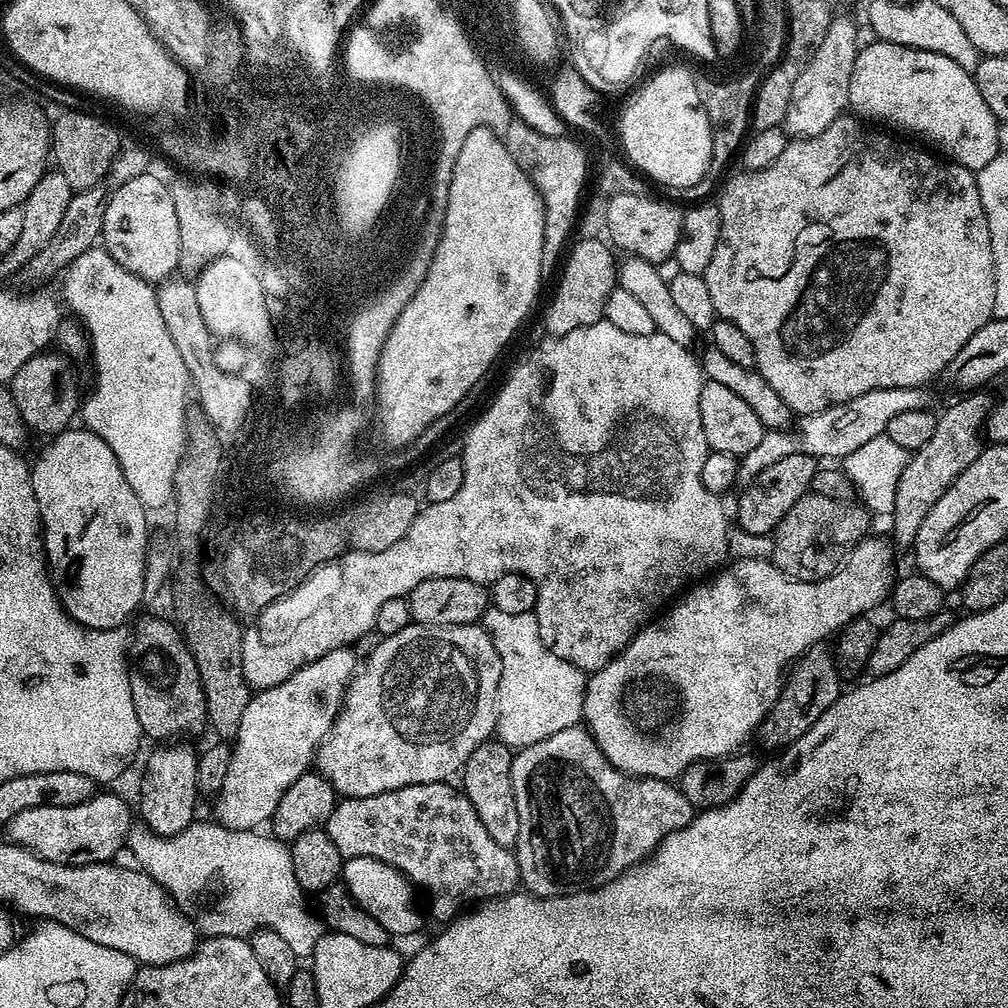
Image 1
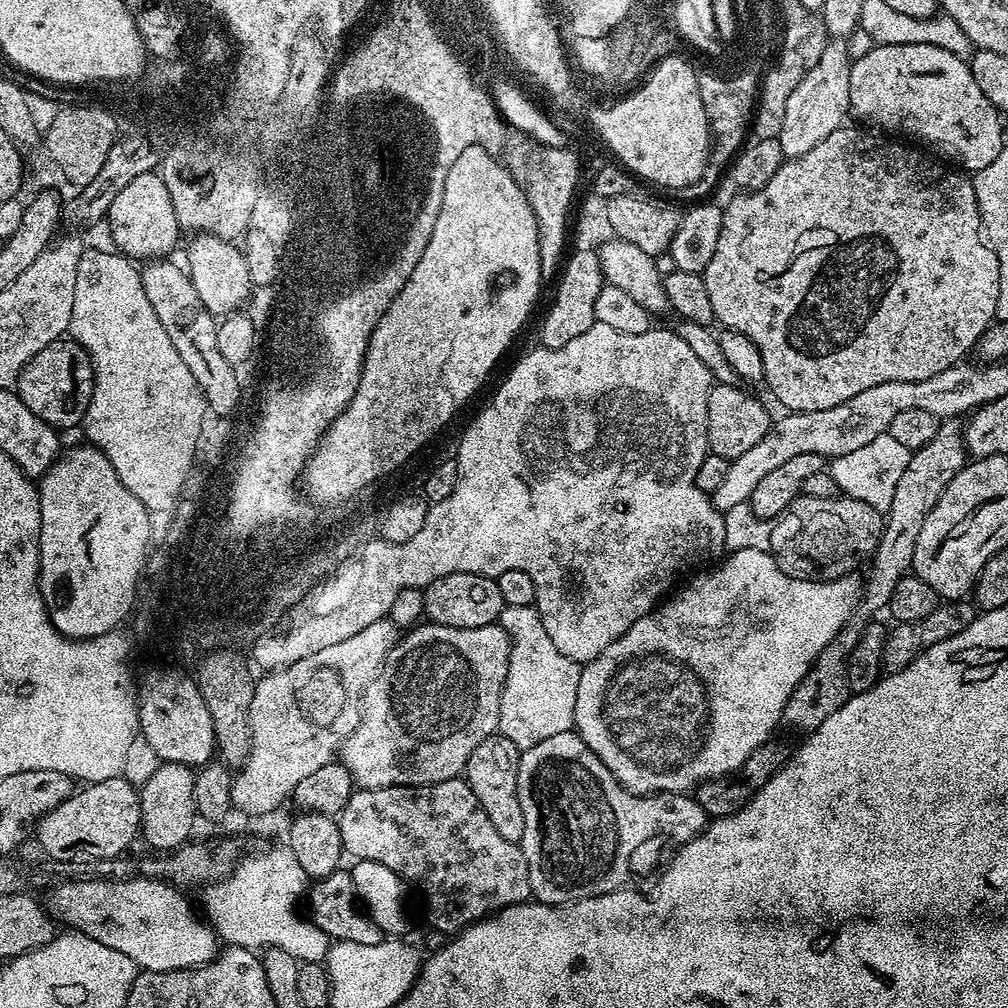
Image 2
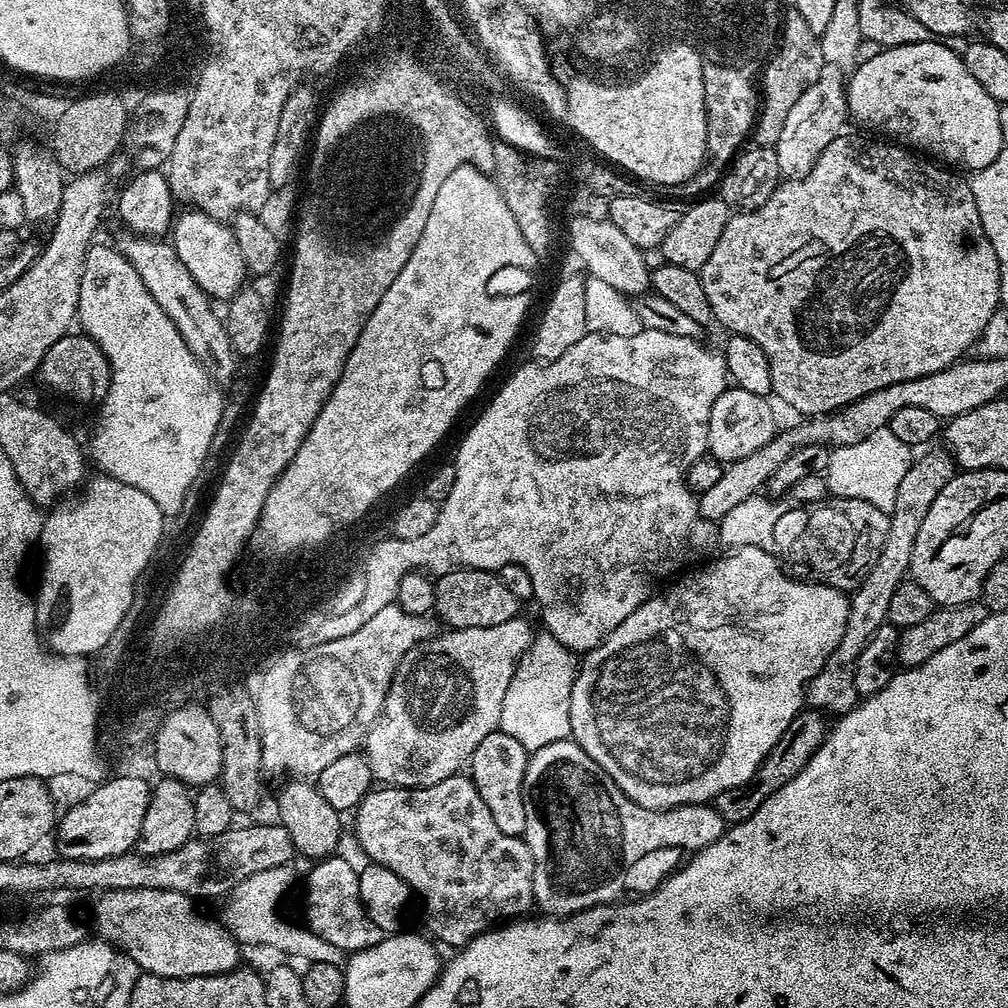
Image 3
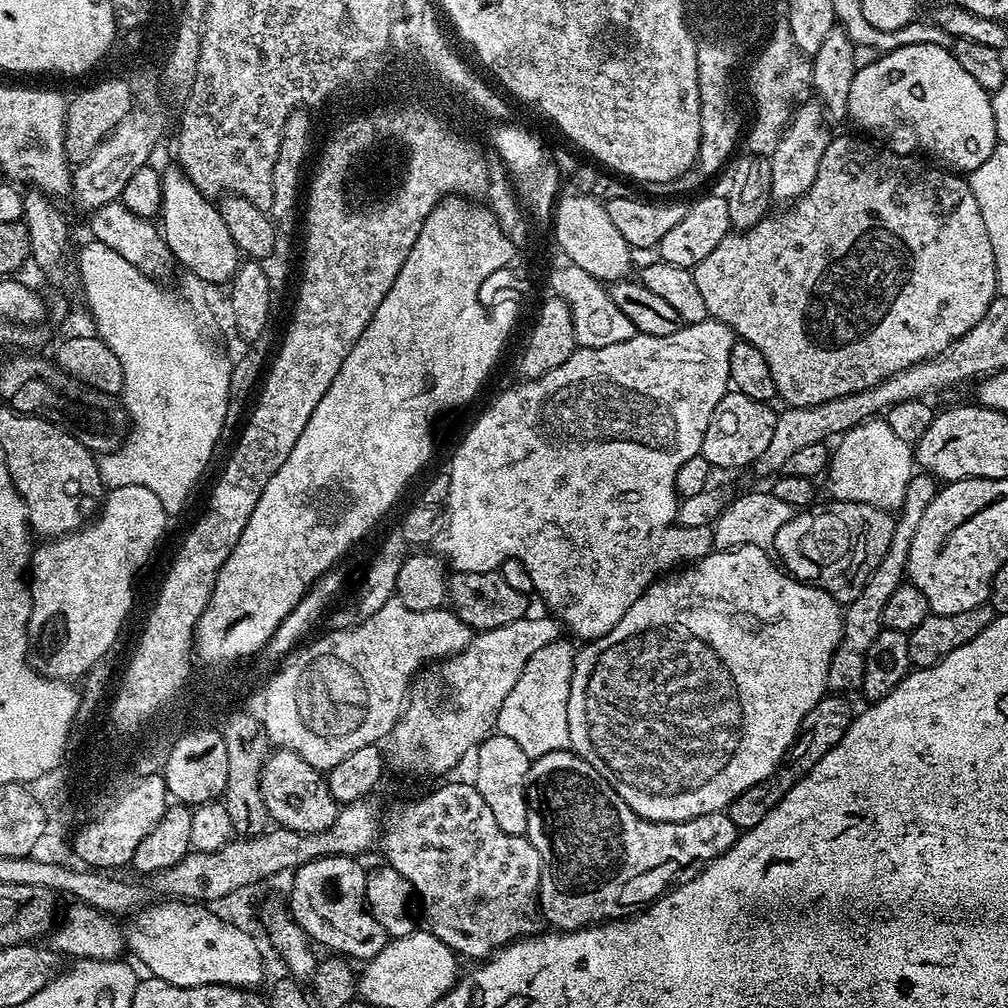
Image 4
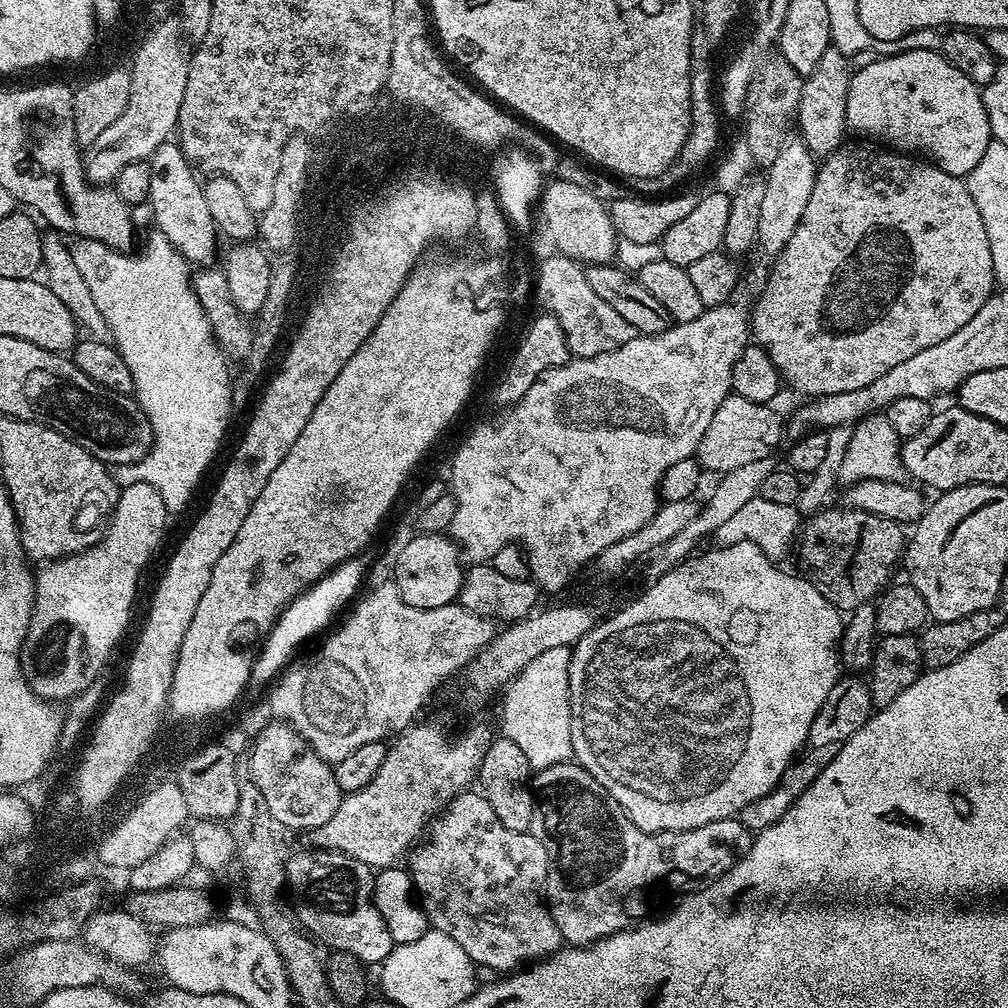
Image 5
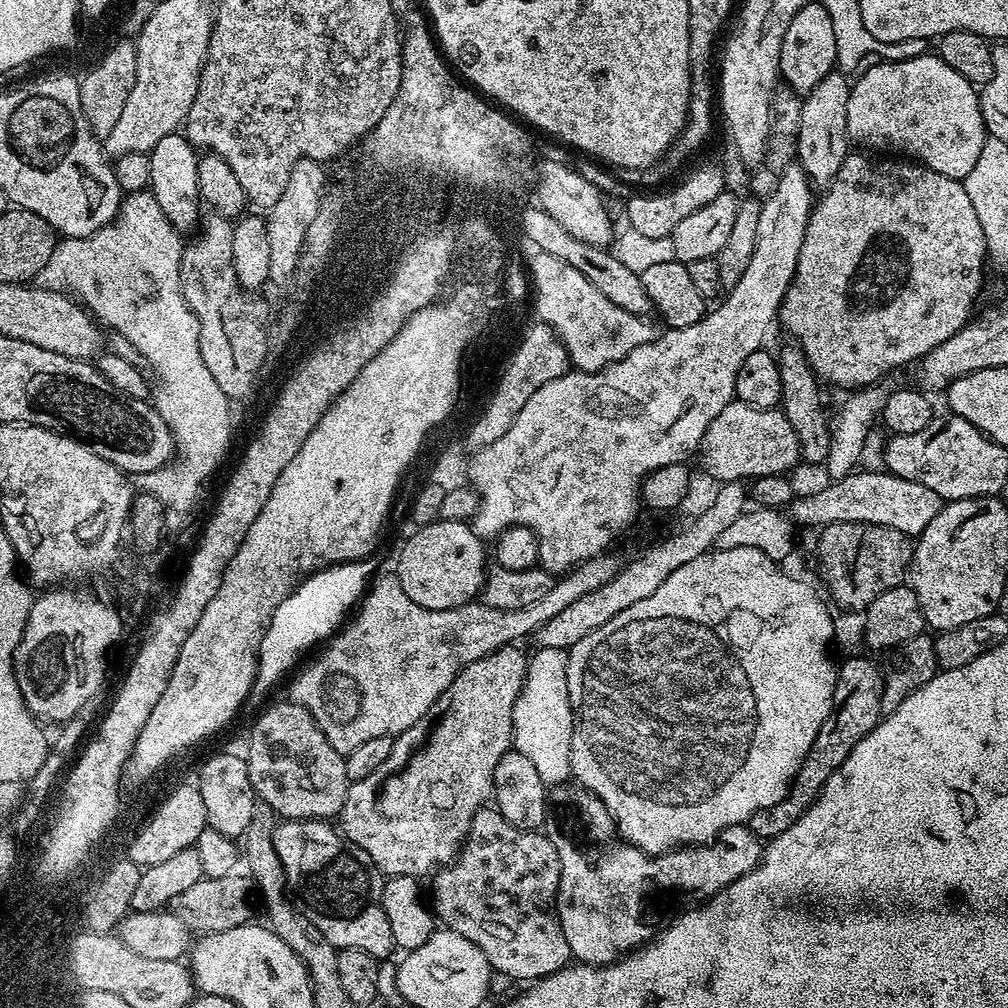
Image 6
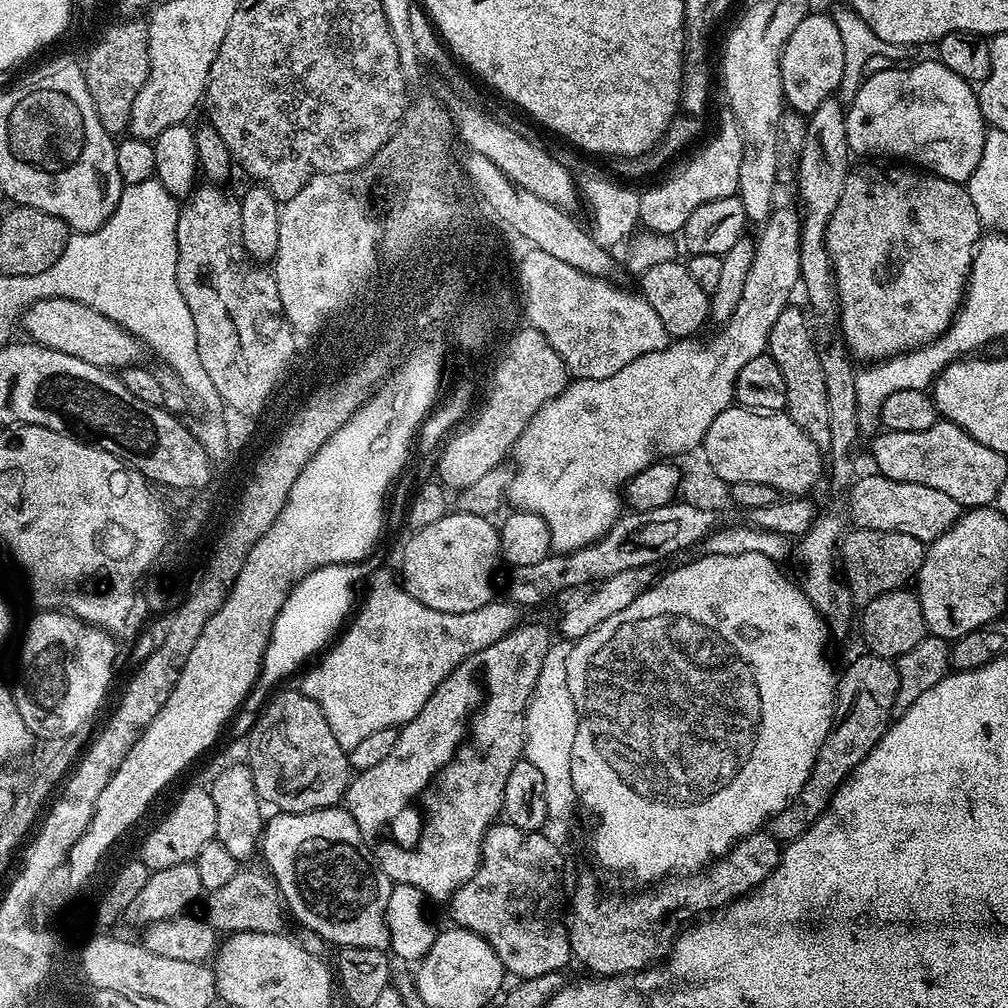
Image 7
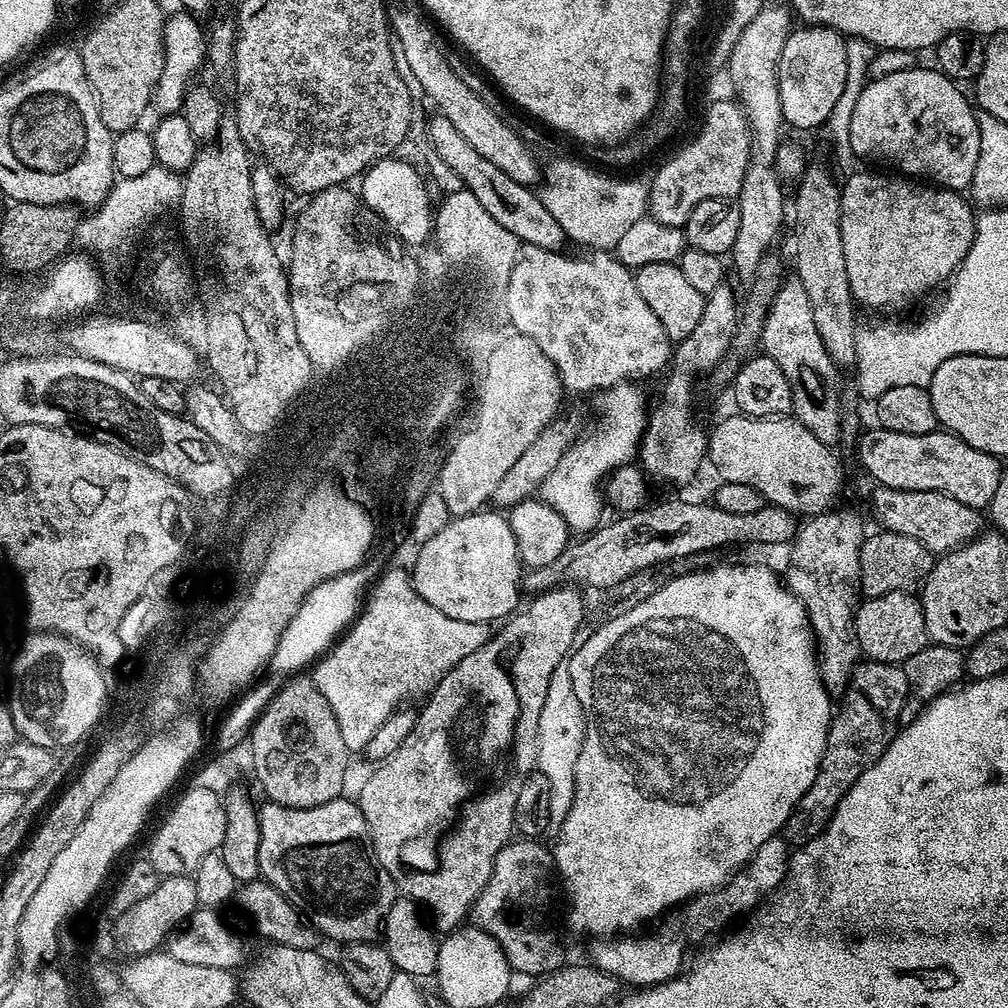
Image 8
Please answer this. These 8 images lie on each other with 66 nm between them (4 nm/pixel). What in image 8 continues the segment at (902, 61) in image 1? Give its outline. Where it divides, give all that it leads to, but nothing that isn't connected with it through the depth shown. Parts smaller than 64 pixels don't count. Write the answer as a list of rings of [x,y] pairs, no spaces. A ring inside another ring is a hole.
[[[917,66],[911,68],[910,70],[898,70],[898,74],[886,74],[886,78],[878,78],[877,80],[868,80],[864,85],[862,94],[858,94],[858,103],[854,106],[854,114],[850,114],[850,126],[848,127],[848,147],[850,149],[851,155],[854,157],[861,156],[864,160],[877,160],[880,164],[889,164],[889,169],[895,170],[897,173],[903,174],[909,178],[919,178],[924,182],[931,182],[933,185],[942,187],[942,188],[951,188],[953,190],[964,190],[971,185],[972,179],[974,178],[974,166],[978,166],[978,122],[976,121],[976,112],[974,111],[973,105],[970,103],[968,105],[968,100],[966,97],[960,93],[961,85],[955,80],[951,80],[950,77],[945,76],[943,72],[937,70],[935,67],[929,66],[929,68],[923,68],[923,66]]]

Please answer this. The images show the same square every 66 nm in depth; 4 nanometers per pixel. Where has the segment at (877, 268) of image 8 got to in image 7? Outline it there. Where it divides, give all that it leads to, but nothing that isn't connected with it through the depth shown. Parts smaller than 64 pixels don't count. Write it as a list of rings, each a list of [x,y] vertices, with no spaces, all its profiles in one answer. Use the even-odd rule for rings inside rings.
[[[864,162],[861,168],[853,167],[848,173],[842,198],[838,198],[838,206],[834,210],[825,230],[825,248],[832,260],[832,273],[835,276],[836,298],[838,301],[838,317],[840,316],[840,332],[844,335],[843,343],[849,353],[860,362],[879,362],[889,356],[897,356],[903,352],[912,352],[922,345],[936,340],[952,324],[956,313],[964,299],[964,290],[968,287],[968,275],[972,273],[972,257],[976,255],[976,246],[982,239],[982,225],[978,218],[978,210],[974,210],[974,202],[970,202],[970,194],[964,184],[955,184],[941,176],[933,176],[931,172],[917,170],[912,166],[892,166],[896,168],[879,168],[879,163]]]

